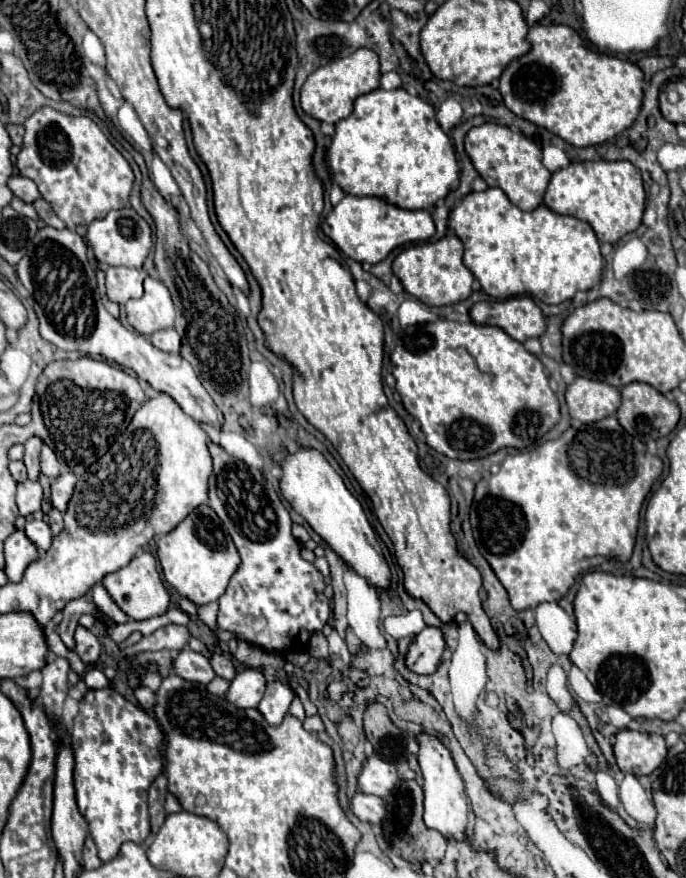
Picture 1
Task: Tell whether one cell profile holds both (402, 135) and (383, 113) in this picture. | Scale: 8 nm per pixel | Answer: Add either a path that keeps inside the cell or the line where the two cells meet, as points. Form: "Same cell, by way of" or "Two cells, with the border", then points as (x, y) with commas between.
Same cell, by way of (387, 129)

